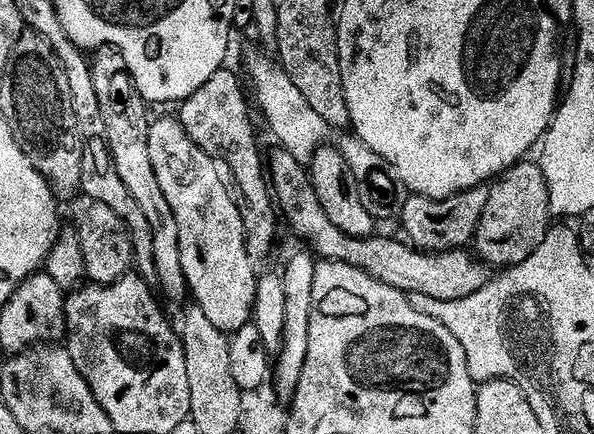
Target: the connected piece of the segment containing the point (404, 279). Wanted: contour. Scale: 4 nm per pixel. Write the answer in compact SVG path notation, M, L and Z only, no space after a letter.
M276 147L274 151L275 153L271 157L268 155L265 160L265 172L269 177L273 204L278 215L287 219L292 234L297 239L304 240L308 244L304 245L316 257L350 264L386 287L411 298L424 296L427 302L456 304L459 300L465 300L474 292L480 292L482 288L487 287L489 277L483 273L484 267L470 255L467 257L467 252L463 250L428 255L409 246L402 248L395 240L368 238L362 242L349 242L348 237L338 232L333 222L329 222L329 214L325 214L325 206L321 206L321 198L317 198L317 190L313 190L308 169L284 148Z

